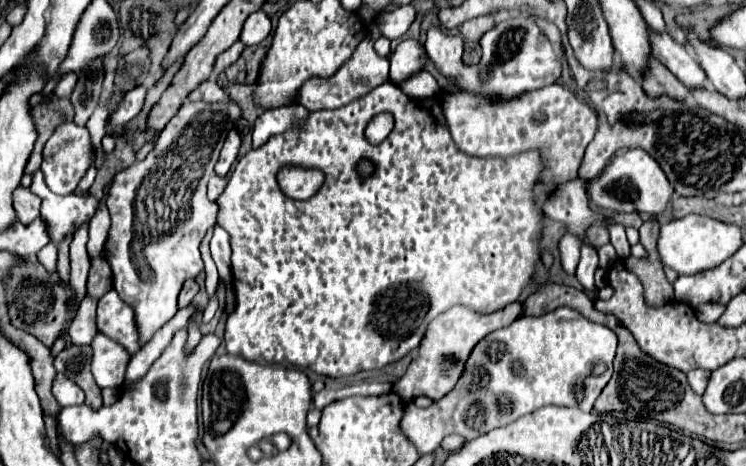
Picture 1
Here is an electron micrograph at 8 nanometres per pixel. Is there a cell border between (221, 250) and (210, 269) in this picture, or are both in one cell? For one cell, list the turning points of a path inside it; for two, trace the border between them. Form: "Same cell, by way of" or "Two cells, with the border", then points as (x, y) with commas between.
Two cells, with the border (214, 228), (209, 247), (211, 248), (211, 257), (213, 257), (218, 270), (219, 282)

